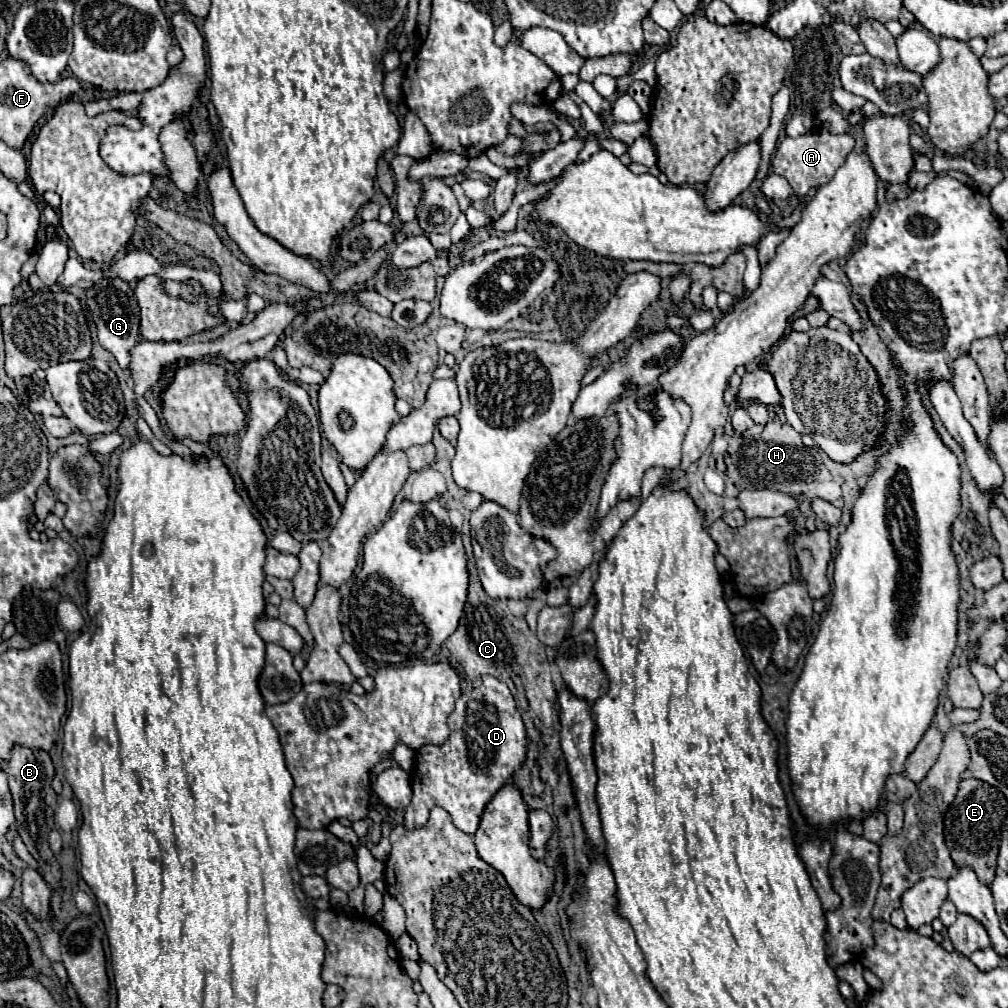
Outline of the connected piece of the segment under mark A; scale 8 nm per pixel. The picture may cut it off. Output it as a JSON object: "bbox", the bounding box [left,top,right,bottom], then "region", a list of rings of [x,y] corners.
{"bbox":[771,129,855,199],"region":[[[819,129],[817,133],[807,133],[803,137],[785,137],[781,145],[775,151],[775,157],[771,161],[771,167],[775,173],[783,175],[791,187],[795,189],[795,195],[803,199],[803,195],[811,187],[821,187],[831,181],[835,171],[845,163],[845,157],[853,151],[855,141],[851,135],[833,135],[829,131]]]}

